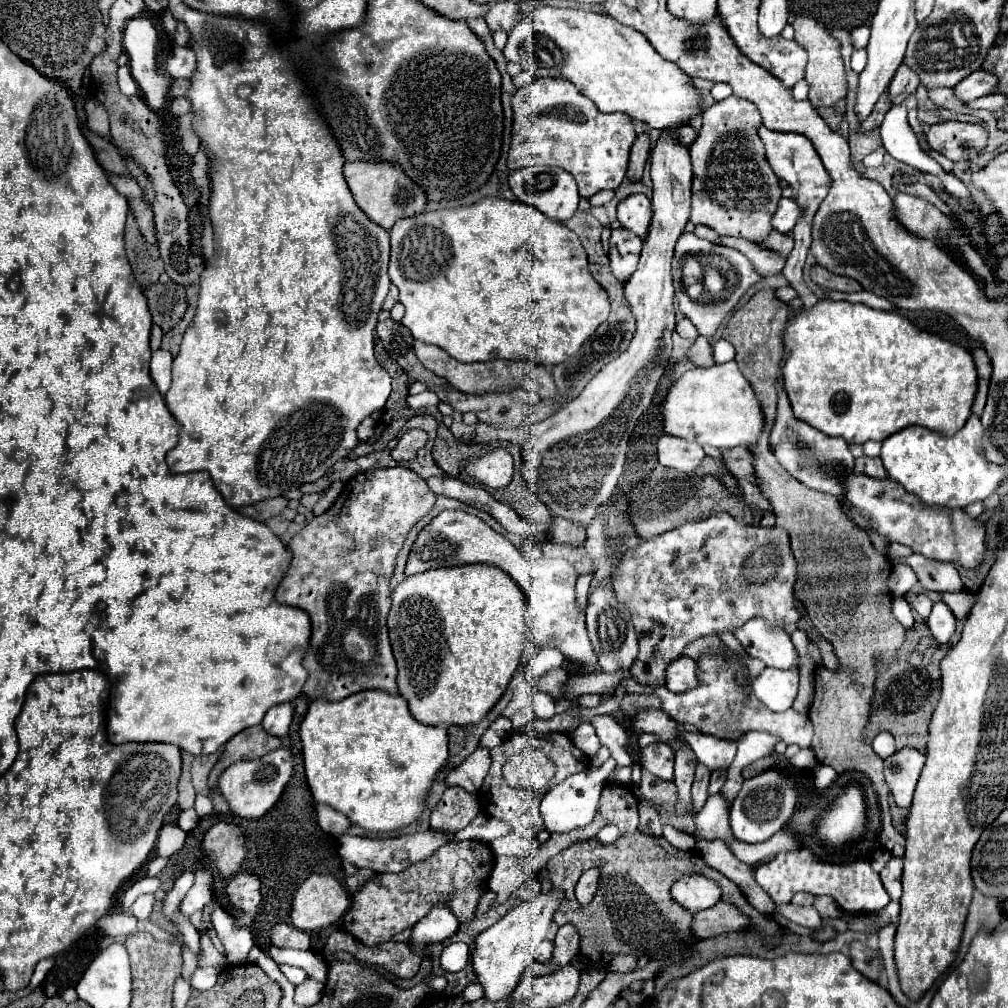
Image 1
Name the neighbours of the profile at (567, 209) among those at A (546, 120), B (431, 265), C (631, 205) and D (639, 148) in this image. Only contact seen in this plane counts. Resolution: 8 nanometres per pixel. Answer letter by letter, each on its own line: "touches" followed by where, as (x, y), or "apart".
A: touches (554, 166)
B: touches (540, 211)
C: apart
D: apart

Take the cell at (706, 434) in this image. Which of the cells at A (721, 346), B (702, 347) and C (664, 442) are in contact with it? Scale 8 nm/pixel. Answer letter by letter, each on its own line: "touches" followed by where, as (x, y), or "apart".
A: touches (724, 362)
B: touches (705, 367)
C: touches (682, 438)

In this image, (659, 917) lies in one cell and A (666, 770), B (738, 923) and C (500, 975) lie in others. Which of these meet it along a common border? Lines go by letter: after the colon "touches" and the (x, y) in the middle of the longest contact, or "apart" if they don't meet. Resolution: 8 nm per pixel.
A: apart
B: touches (691, 929)
C: touches (561, 900)

